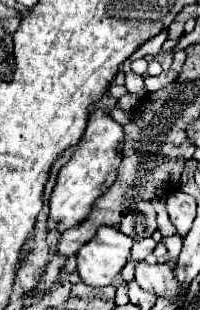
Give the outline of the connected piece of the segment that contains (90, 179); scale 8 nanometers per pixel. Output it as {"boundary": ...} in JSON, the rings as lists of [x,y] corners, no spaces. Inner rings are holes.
{"boundary":[[[93,111],[89,115],[83,137],[75,145],[71,159],[59,169],[57,183],[49,199],[49,209],[51,209],[47,219],[49,231],[65,233],[69,227],[77,227],[77,223],[81,223],[81,219],[89,215],[93,203],[111,187],[111,183],[117,177],[117,167],[121,161],[121,153],[119,153],[121,143],[123,143],[121,125],[115,123],[107,113]]]}

